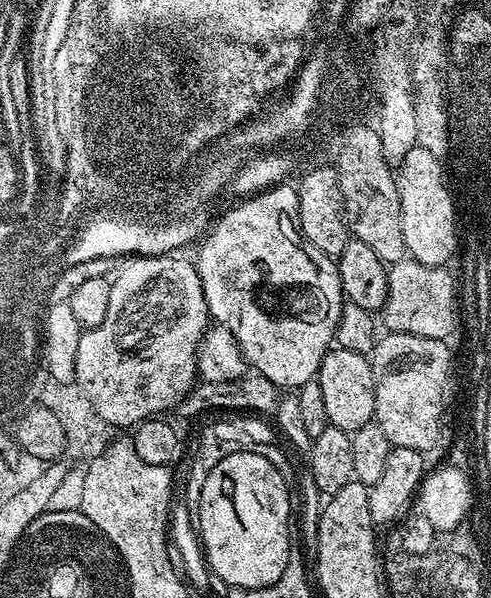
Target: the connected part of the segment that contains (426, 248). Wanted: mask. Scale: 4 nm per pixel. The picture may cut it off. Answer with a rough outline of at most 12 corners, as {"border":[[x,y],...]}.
{"border":[[415,147],[396,180],[407,254],[445,266],[455,198]]}

